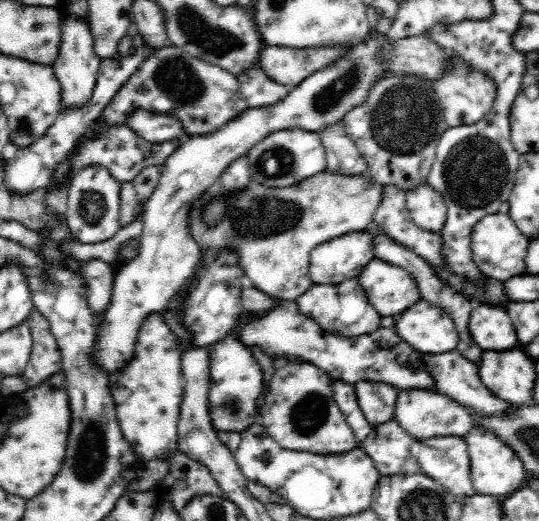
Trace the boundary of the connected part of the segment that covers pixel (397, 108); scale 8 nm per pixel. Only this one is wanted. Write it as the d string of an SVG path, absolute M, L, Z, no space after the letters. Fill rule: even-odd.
M392 75L384 77L369 92L364 104L344 115L345 133L368 165L368 176L378 185L393 184L402 190L410 190L418 184L427 184L427 176L436 160L436 149L442 133L448 128L443 108L435 95L433 83L416 75Z

